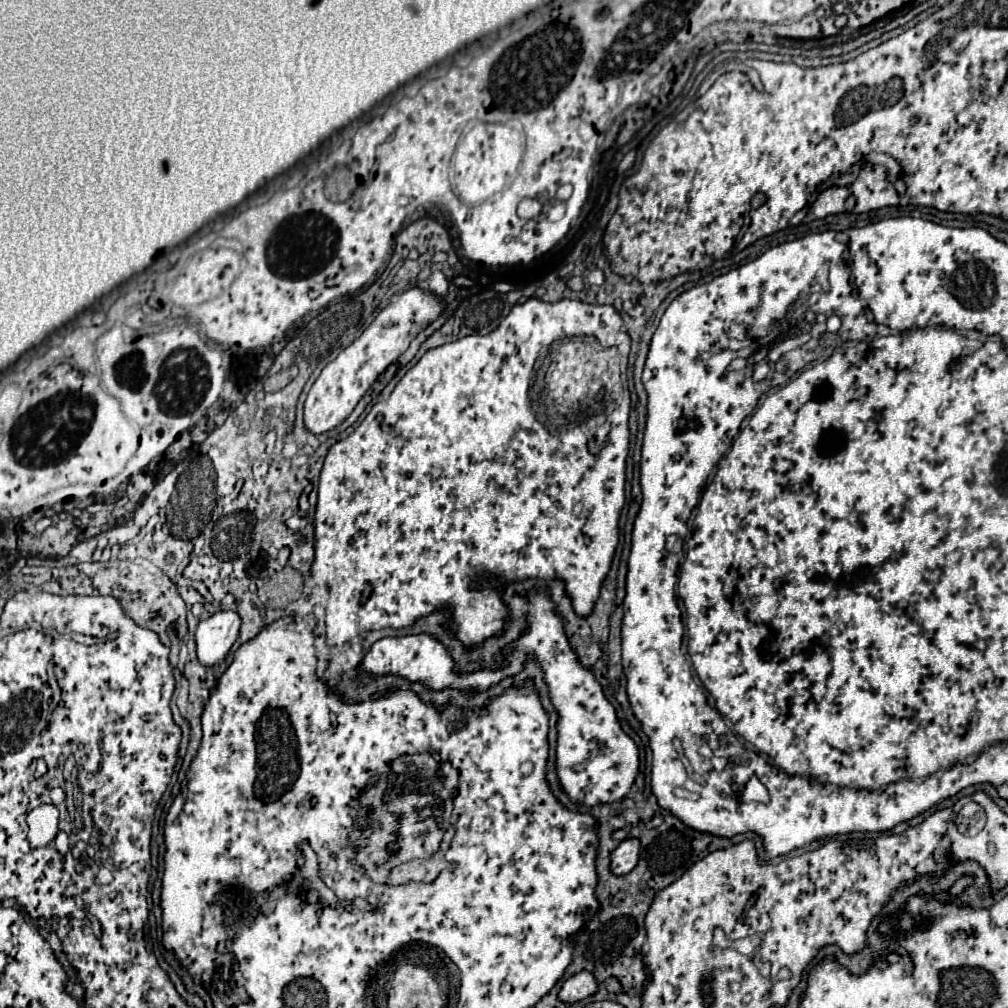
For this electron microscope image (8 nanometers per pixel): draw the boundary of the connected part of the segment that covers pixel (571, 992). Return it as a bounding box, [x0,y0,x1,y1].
[558,971,598,1003]

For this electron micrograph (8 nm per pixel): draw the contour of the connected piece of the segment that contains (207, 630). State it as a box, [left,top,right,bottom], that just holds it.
[196,611,240,667]

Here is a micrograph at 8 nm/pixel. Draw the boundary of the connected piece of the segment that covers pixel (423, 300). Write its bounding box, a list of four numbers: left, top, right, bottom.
[304,287,444,435]

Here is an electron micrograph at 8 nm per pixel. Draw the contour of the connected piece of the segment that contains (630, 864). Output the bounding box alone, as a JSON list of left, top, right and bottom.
[610,839,640,875]

